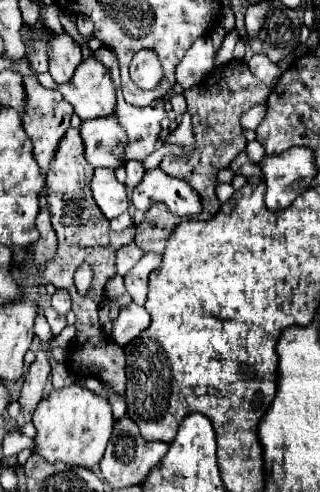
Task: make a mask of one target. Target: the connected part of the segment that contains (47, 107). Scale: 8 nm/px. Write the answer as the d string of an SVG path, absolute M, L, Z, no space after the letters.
M25 78L25 90L27 90L27 112L23 114L23 126L33 142L33 156L43 172L49 172L53 162L53 152L57 152L57 144L61 142L61 136L65 136L69 128L69 120L73 116L73 108L69 102L63 100L61 92L43 88L37 78Z

